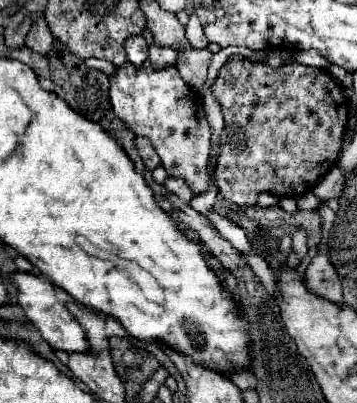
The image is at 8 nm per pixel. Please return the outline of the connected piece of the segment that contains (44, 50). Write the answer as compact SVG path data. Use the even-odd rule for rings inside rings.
M44 17L36 19L30 27L30 33L26 35L26 47L30 47L34 53L40 55L48 55L52 49L52 33L44 21Z

